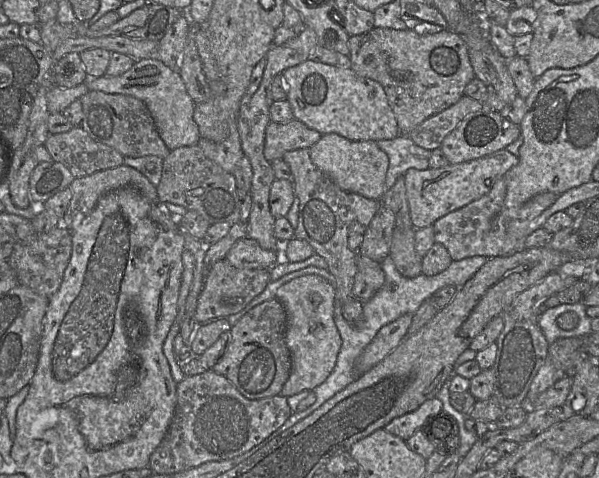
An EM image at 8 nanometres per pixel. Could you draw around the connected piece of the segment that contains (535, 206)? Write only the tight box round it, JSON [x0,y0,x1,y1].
[432,177,559,261]

